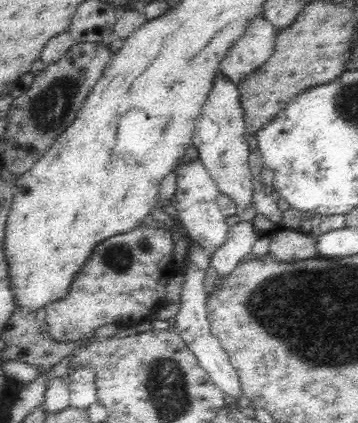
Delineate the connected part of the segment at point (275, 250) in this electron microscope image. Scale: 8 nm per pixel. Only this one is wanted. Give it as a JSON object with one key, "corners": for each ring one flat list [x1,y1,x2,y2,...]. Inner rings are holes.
{"corners":[[278,228,270,234,268,254,278,262,290,263,319,257,317,238,296,229]]}

